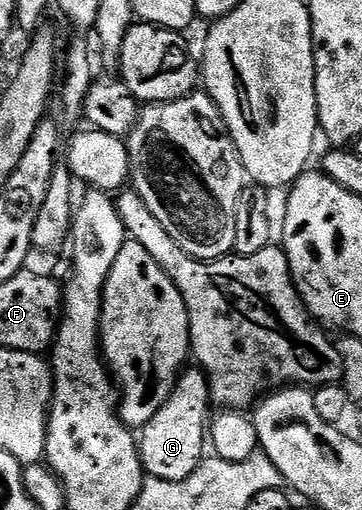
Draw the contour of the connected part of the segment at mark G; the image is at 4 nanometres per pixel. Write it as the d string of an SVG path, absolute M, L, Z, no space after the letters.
M198 366L187 367L179 375L168 402L164 402L156 412L156 418L140 429L138 453L142 456L146 476L180 482L202 465L208 452L208 425L212 420L210 408L210 382L205 371Z

